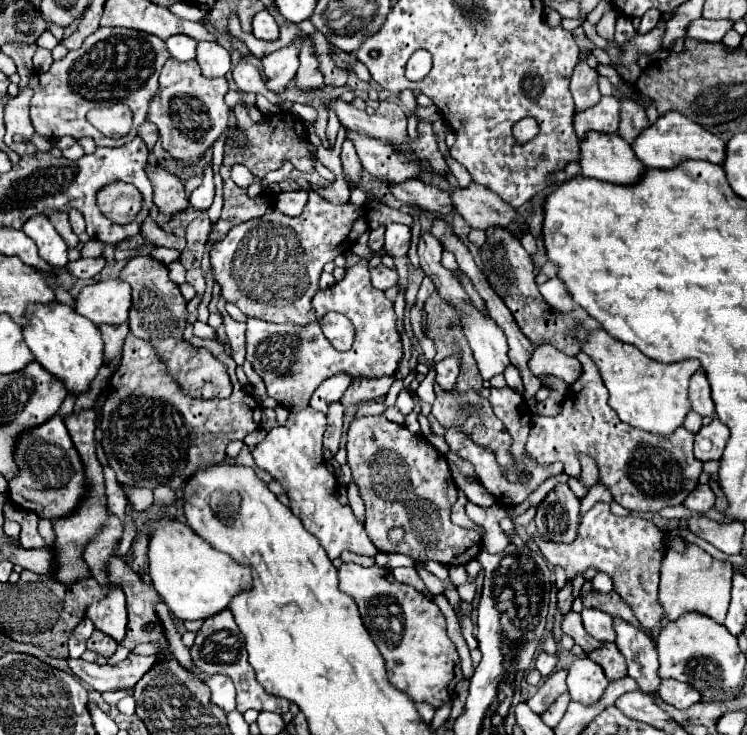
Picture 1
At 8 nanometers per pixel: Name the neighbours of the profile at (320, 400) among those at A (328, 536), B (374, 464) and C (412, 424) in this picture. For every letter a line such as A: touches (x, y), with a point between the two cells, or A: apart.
A: touches (317, 409)
B: apart
C: apart

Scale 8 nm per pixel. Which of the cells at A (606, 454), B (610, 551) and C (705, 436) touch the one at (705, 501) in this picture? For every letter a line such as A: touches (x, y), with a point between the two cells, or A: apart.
A: touches (689, 494)
B: apart
C: apart

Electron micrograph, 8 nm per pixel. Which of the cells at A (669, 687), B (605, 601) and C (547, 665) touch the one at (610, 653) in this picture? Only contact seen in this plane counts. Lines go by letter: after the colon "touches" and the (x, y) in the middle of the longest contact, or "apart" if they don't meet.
A: apart
B: apart
C: apart

